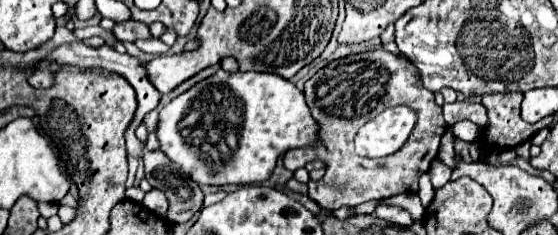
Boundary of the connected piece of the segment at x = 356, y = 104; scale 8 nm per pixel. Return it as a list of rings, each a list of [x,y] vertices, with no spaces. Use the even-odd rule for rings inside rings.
[[[374,49],[336,59],[306,81],[304,95],[312,115],[322,125],[322,143],[286,153],[284,165],[286,169],[300,169],[316,159],[326,163],[326,175],[318,185],[328,191],[310,195],[314,201],[326,209],[340,209],[342,205],[358,205],[372,199],[394,197],[398,193],[418,193],[418,179],[428,171],[430,163],[438,155],[440,137],[446,131],[446,123],[442,119],[442,107],[434,101],[434,93],[424,89],[418,69],[406,57],[392,55],[386,49]],[[394,105],[408,105],[418,113],[418,123],[416,129],[412,129],[412,137],[408,137],[396,153],[382,159],[366,159],[356,155],[354,133],[360,125]]]

